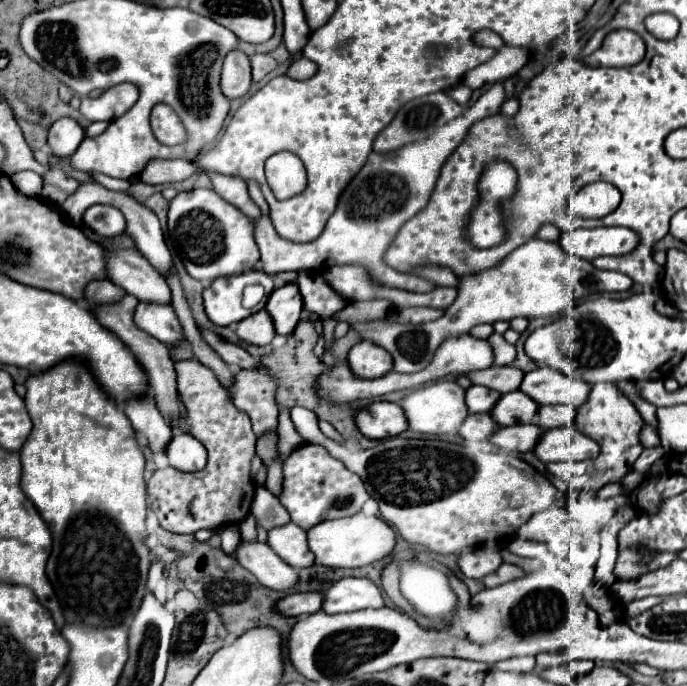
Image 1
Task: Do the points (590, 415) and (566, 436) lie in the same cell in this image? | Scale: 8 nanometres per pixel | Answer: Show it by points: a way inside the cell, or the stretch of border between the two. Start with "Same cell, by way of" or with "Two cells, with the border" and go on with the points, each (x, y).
Two cells, with the border (573, 425), (584, 435), (588, 435), (588, 437), (596, 440), (597, 444), (600, 445), (601, 451), (598, 457), (594, 460), (582, 461)

